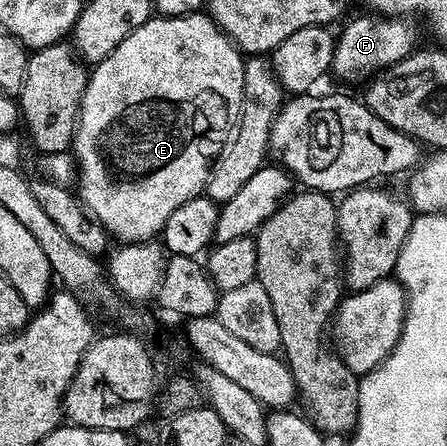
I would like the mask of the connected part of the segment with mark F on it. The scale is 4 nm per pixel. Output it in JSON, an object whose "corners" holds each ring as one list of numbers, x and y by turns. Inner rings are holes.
{"corners":[[367,16,355,18,343,31,338,31,330,73,343,82,359,82,374,76,380,70,397,64,416,49,415,30,403,16],[367,74,367,75,366,75]]}

